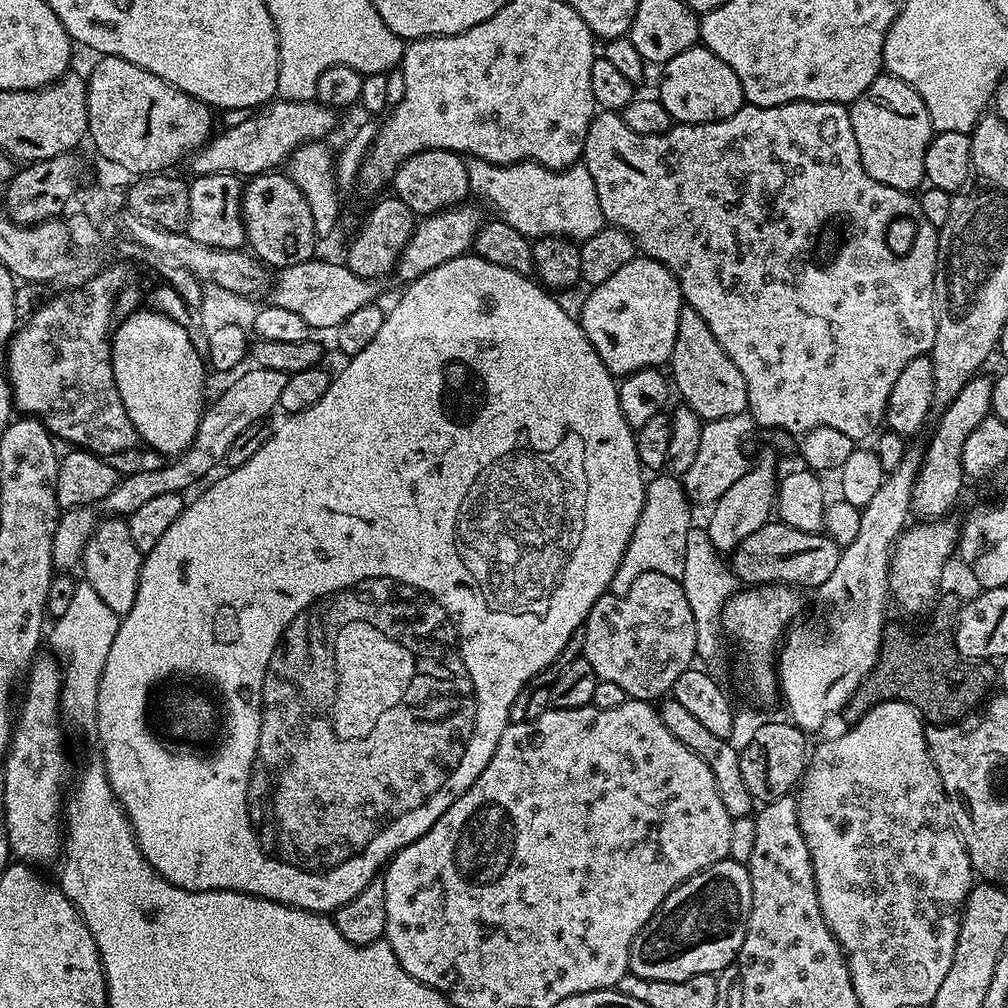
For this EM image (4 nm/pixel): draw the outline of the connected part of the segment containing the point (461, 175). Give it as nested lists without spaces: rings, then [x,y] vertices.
[[[427,148],[425,152],[415,152],[396,171],[390,185],[395,199],[406,202],[417,217],[431,216],[433,212],[443,212],[445,208],[457,207],[469,199],[468,166],[465,157],[448,148]]]

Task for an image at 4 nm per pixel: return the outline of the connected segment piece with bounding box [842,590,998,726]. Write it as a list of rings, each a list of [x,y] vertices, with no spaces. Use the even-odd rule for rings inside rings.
[[[947,590],[939,593],[931,609],[932,628],[921,636],[899,636],[885,631],[876,665],[862,678],[858,690],[850,694],[842,719],[845,725],[857,724],[874,706],[891,700],[911,704],[929,725],[943,726],[963,720],[969,712],[981,707],[989,699],[998,680],[998,668],[987,660],[968,660],[956,649],[953,632],[960,617],[962,600]]]

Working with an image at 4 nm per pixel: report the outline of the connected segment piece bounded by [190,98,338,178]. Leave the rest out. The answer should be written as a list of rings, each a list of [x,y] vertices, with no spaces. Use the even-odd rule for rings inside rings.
[[[276,98],[245,116],[248,117],[238,121],[233,128],[217,131],[207,144],[191,153],[193,177],[230,174],[251,178],[279,169],[302,145],[328,138],[336,128],[338,112],[316,100],[294,102]]]

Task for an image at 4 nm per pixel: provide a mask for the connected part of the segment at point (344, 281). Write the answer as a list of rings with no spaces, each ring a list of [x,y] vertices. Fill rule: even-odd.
[[[313,258],[279,269],[270,288],[270,303],[300,315],[302,322],[306,322],[309,329],[335,330],[342,322],[346,322],[346,318],[350,318],[350,314],[354,314],[354,310],[362,310],[362,306],[377,299],[378,284],[376,280],[363,280],[361,276],[354,274],[349,270],[347,263],[331,264],[328,260],[320,259]]]

